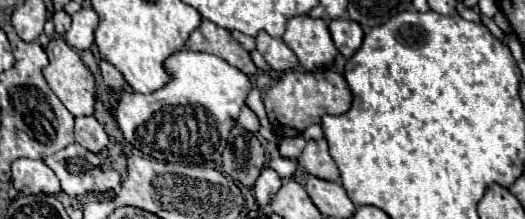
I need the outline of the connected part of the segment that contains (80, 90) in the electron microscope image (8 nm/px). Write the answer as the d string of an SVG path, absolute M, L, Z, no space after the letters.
M54 38L50 40L50 44L46 46L46 54L50 64L42 70L48 86L52 88L52 92L60 98L60 102L70 110L72 116L88 116L94 114L94 76L90 74L90 70L84 66L80 54L76 48L68 46L64 42L64 38Z

